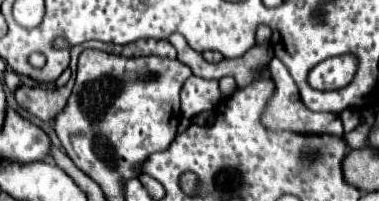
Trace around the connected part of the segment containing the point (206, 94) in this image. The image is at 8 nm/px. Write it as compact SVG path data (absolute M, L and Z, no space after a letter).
M190 76L180 92L182 114L192 118L204 110L212 110L220 100L218 80L206 80L200 76Z

